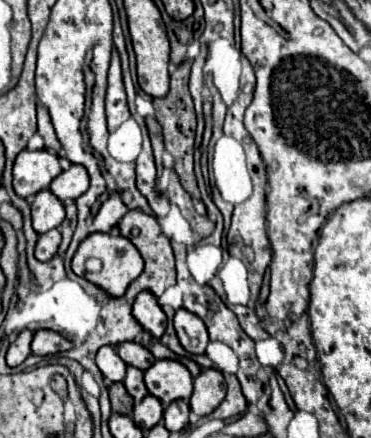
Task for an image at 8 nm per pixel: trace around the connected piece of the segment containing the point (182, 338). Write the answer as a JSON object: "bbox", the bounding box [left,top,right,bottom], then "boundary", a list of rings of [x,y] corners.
{"bbox":[173,310,209,354],"boundary":[[[177,310],[175,320],[173,320],[179,344],[189,352],[189,354],[205,354],[205,346],[209,342],[207,328],[199,316],[187,312],[187,310]]]}

